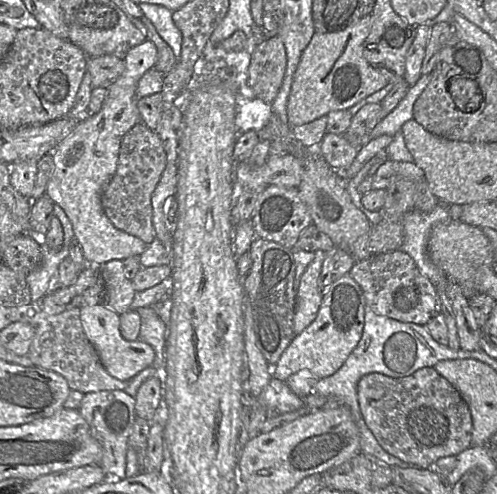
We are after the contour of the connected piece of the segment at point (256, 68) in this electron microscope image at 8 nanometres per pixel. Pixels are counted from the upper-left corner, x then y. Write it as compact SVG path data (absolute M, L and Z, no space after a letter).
M279 37L264 40L251 51L247 83L254 97L271 104L275 99L286 69L287 57Z

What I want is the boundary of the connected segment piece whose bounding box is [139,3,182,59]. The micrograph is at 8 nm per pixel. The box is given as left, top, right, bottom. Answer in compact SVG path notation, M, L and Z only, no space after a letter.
M139 4L144 15L152 22L157 33L171 48L176 59L179 59L182 48L182 34L175 25L173 11L156 4Z

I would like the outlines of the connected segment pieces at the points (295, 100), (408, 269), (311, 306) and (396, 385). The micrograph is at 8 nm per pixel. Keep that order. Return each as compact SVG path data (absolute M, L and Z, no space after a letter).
M367 16L344 30L315 32L301 53L287 101L288 125L300 126L326 116L331 111L348 110L360 100L379 91L387 79L362 56L362 47L371 26Z
M403 250L376 254L354 264L349 275L360 286L366 305L375 313L405 323L426 325L442 314L440 296L412 257Z
M315 251L314 259L307 266L296 290L294 314L294 332L296 336L317 317L323 299L323 291L319 286L319 277L325 257L325 251Z
M424 367L410 376L392 378L380 373L364 375L357 385L357 402L364 425L379 445L410 467L426 469L438 459L456 456L472 446L472 416L468 404L435 367Z

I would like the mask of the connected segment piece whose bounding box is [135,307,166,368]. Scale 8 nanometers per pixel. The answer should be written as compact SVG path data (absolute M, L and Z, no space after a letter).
M148 307L138 308L141 317L139 340L149 344L155 351L153 367L162 368L165 358L165 329L166 326L153 310Z

